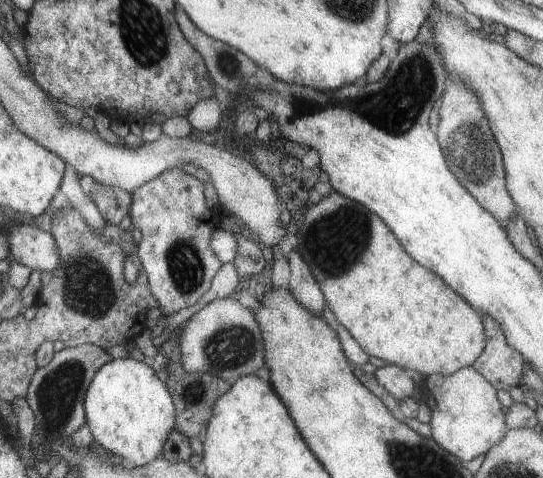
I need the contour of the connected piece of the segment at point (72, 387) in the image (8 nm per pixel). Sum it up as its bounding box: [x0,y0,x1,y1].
[25,344,112,447]

